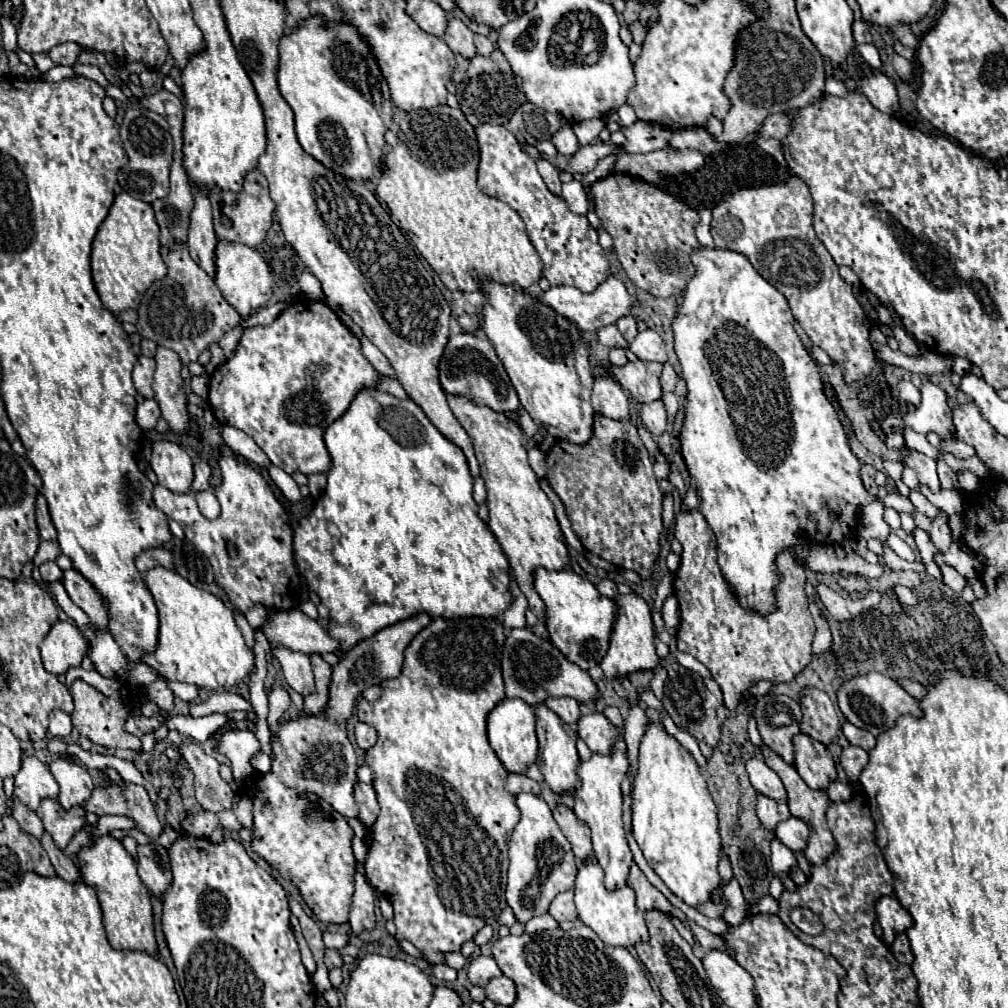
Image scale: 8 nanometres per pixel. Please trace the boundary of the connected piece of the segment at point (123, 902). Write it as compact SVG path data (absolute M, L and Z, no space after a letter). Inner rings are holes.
M109 834L97 836L93 838L91 846L83 846L79 850L77 862L83 882L97 892L109 944L117 950L143 950L149 954L157 954L151 894L137 876L137 864L133 856L125 850L125 846Z

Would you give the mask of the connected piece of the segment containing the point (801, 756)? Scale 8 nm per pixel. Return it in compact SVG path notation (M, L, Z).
M799 732L797 736L793 736L793 748L795 768L809 788L825 790L829 782L837 778L835 762L821 742L815 742L811 736Z

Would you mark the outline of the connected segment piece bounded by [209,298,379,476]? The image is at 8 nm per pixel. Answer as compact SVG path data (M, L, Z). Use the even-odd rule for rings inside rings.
M299 298L289 308L285 308L273 324L245 330L235 356L219 364L211 374L209 404L221 424L229 424L249 434L267 454L273 466L285 470L287 474L303 472L309 476L315 472L327 472L331 468L331 458L323 442L325 428L349 408L353 396L361 388L377 386L377 380L379 374L361 354L357 336L341 324L335 312L325 302ZM315 390L317 414L313 410Z

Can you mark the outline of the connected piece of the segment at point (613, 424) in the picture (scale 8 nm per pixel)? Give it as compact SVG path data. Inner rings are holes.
M595 416L593 436L585 446L559 440L546 454L546 464L549 466L546 479L565 504L567 518L583 548L613 562L621 570L635 570L643 580L649 578L661 550L663 492L657 486L653 460L643 446L637 428L629 420Z

